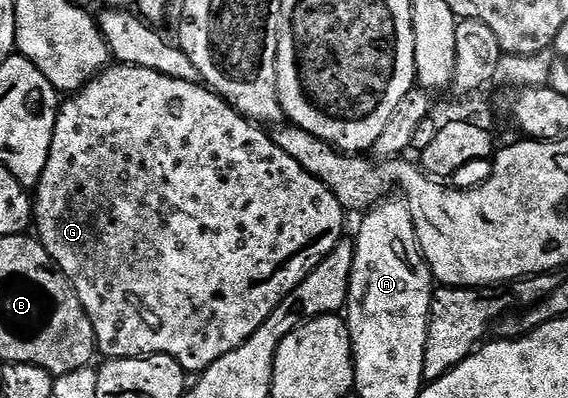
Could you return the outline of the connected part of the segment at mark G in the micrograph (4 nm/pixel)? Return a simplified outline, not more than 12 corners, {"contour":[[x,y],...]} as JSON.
{"contour":[[200,83],[61,104],[35,236],[108,359],[242,347],[344,206]]}

